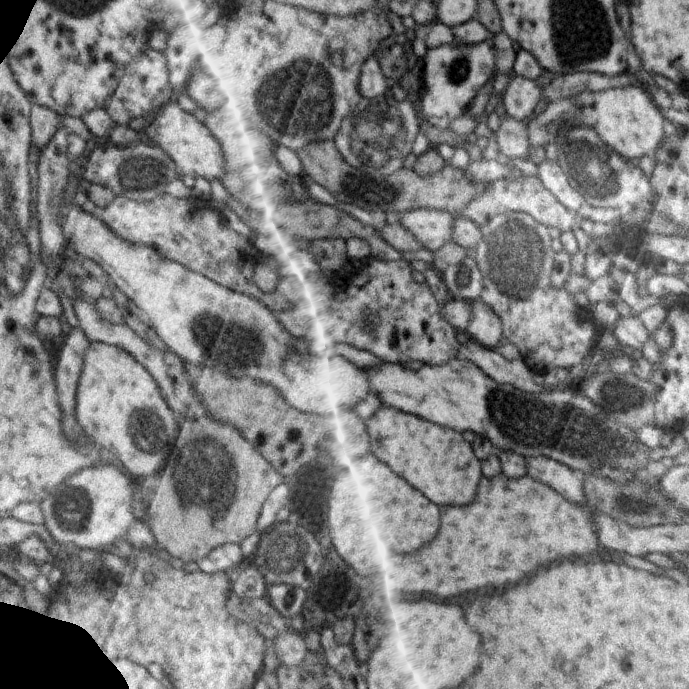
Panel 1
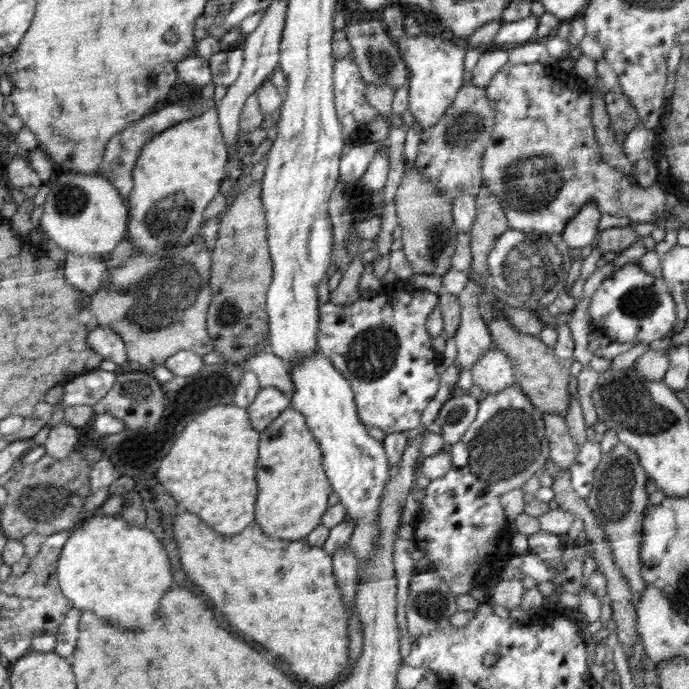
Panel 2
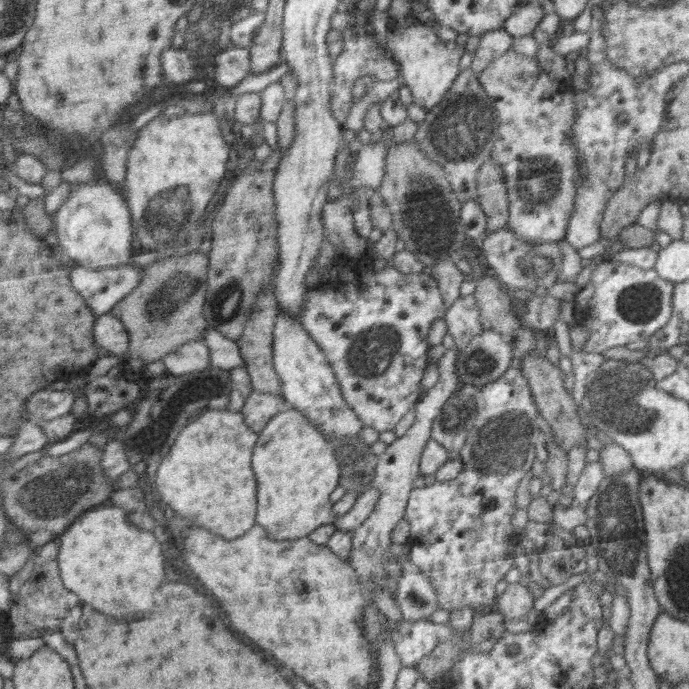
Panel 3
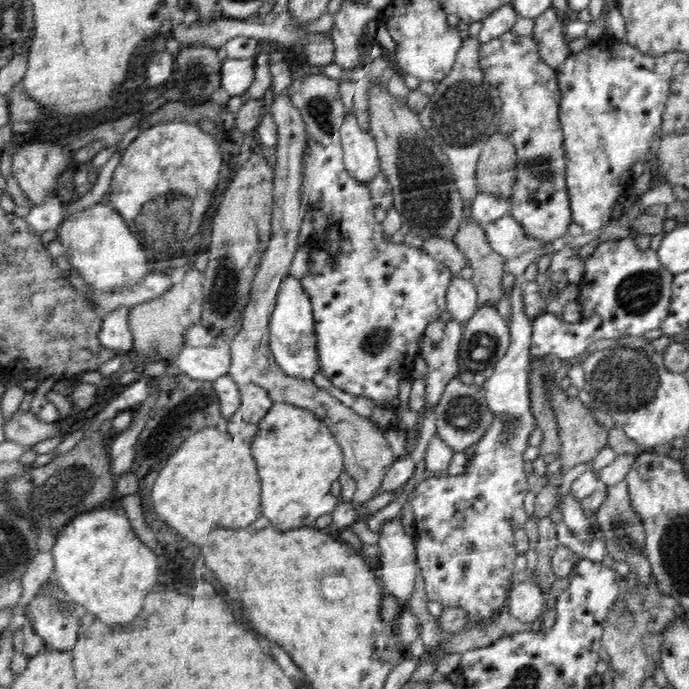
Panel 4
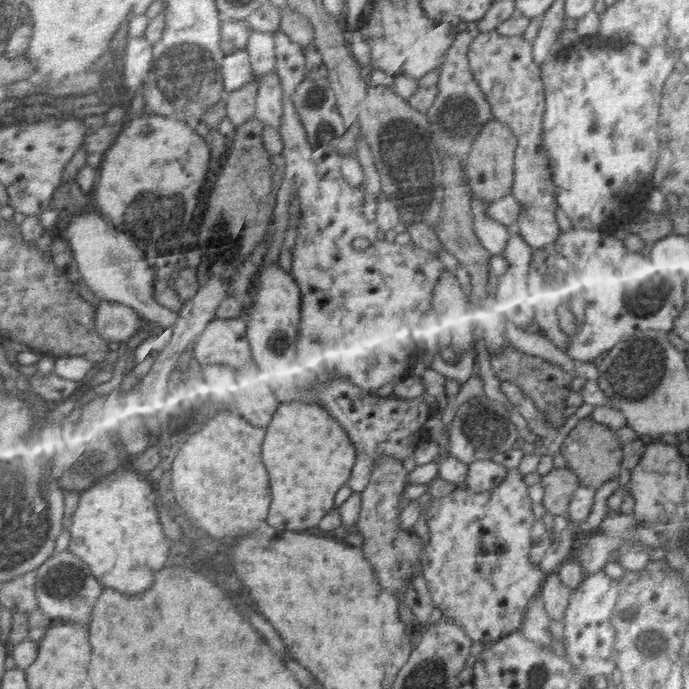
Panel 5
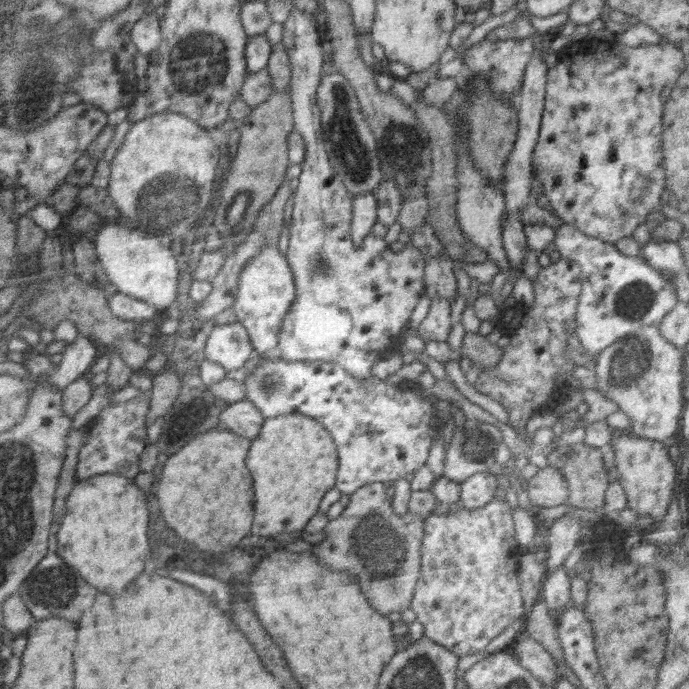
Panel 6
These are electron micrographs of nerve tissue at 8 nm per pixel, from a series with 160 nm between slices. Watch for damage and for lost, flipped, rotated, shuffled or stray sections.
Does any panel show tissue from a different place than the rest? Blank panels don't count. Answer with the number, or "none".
none

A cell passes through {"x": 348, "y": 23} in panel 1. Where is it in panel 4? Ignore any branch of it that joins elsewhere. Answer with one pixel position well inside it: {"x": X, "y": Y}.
{"x": 529, "y": 94}

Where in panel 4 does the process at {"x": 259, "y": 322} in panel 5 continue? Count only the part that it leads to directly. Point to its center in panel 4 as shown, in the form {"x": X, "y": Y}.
{"x": 294, "y": 341}

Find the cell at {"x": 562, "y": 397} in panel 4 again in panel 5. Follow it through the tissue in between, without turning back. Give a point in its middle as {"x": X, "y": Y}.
{"x": 592, "y": 451}

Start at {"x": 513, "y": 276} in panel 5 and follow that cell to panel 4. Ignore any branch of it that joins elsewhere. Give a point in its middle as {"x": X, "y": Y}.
{"x": 465, "y": 552}

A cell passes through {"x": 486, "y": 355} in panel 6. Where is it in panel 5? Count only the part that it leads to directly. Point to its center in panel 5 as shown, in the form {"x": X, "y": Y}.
{"x": 547, "y": 384}

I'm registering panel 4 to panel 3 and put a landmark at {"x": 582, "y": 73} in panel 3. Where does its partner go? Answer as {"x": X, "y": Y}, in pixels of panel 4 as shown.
{"x": 585, "y": 62}

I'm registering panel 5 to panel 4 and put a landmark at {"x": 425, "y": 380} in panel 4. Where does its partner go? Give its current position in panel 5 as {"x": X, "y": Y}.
{"x": 436, "y": 382}

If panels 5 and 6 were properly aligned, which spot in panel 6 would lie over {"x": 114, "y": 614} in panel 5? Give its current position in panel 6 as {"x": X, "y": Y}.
{"x": 100, "y": 623}

